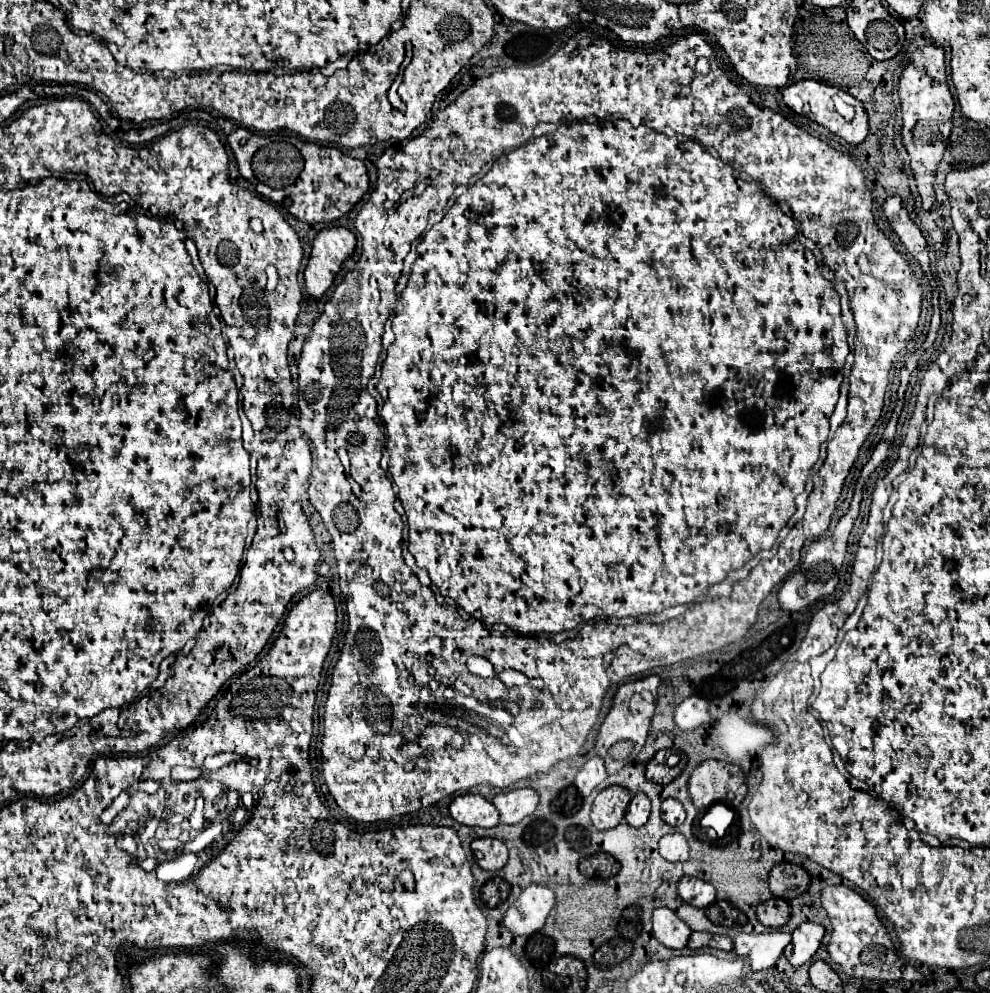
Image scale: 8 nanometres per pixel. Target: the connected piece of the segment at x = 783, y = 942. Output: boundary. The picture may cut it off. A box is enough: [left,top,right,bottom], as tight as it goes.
[734,930,792,970]

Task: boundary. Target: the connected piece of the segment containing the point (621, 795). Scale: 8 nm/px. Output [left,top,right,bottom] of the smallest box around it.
[592,786,632,830]

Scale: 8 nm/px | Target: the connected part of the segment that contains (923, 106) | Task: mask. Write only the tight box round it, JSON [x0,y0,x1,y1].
[900,46,954,210]

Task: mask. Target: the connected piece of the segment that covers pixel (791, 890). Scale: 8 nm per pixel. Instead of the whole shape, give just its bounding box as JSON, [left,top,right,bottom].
[770,864,810,900]

